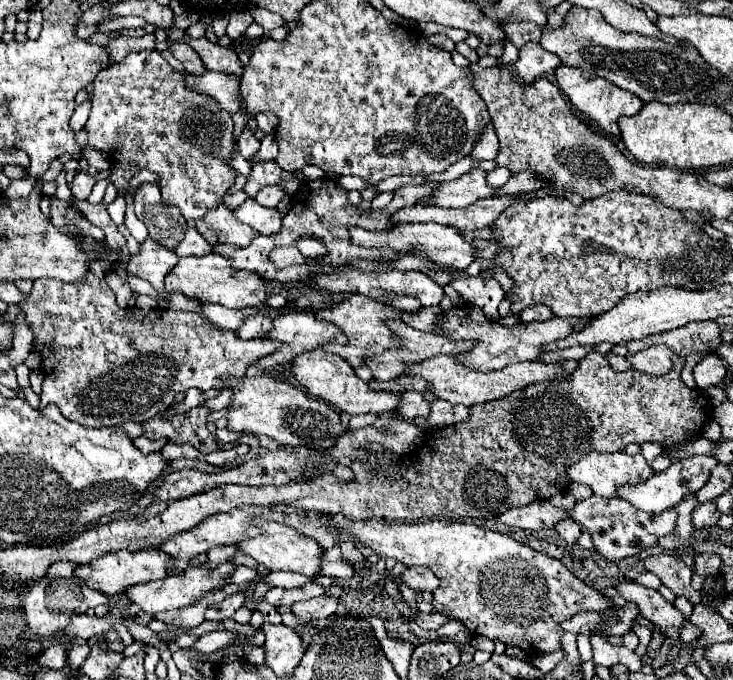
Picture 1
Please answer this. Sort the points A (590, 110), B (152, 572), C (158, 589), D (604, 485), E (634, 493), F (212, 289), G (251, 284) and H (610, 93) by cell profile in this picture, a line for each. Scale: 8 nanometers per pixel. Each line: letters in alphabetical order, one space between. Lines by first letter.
A H
B
C
D
E
F G

